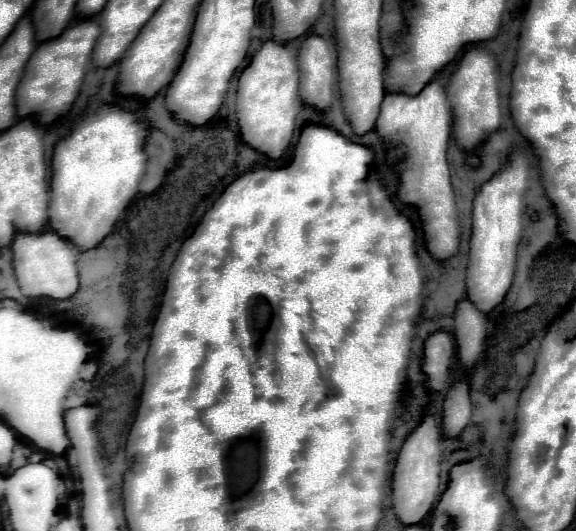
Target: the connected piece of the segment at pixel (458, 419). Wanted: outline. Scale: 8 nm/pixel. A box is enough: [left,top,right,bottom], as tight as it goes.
[442,381,472,437]

